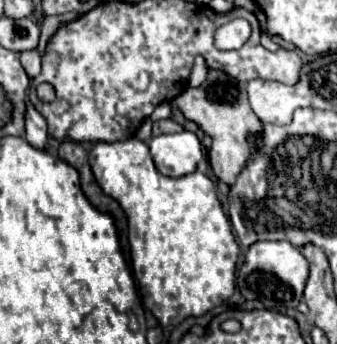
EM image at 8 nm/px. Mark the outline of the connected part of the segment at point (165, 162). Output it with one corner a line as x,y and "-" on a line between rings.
192,131
152,137
148,147
156,169
168,177
188,175
196,171
196,165
204,159
202,143

